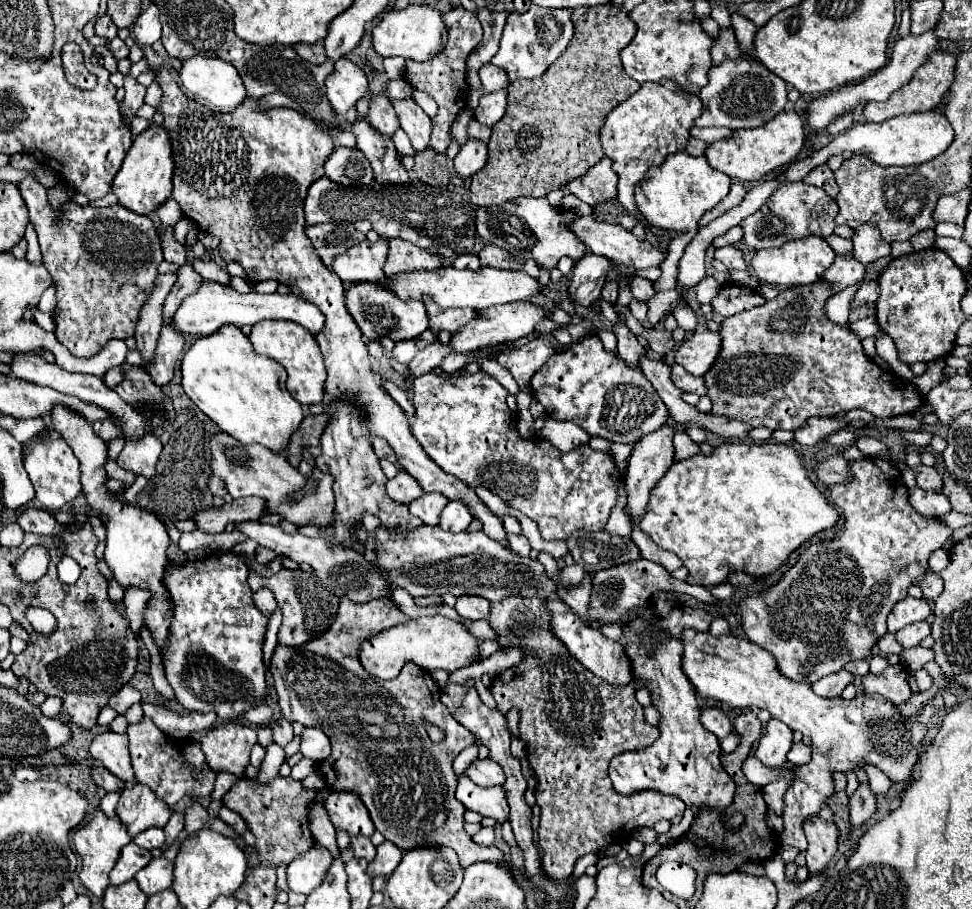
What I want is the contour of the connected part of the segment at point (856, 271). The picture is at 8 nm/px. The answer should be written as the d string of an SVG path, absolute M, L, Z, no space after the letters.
M836 255L834 265L826 269L822 279L832 283L834 291L840 291L850 283L860 283L864 275L866 275L866 267L860 261L854 261L854 255Z

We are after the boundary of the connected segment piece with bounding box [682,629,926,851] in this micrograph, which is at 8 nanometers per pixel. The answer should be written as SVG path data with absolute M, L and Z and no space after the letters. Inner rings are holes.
M686 629L682 633L682 643L682 669L700 697L710 697L740 709L766 709L774 719L780 719L790 729L802 731L802 735L812 739L812 761L798 767L796 781L784 795L786 809L782 817L784 831L780 833L782 843L800 851L806 849L802 821L804 817L818 813L820 805L826 803L832 795L834 769L846 773L854 767L862 767L862 763L868 761L882 769L892 781L904 781L912 773L912 767L918 763L918 749L926 735L926 725L902 717L890 701L884 701L884 697L864 693L858 693L852 701L842 697L818 697L808 683L794 683L788 677L782 677L774 657L768 651L732 635L714 637L710 633Z

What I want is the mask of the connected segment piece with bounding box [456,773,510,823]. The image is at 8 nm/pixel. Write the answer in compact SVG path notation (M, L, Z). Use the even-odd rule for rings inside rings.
M466 773L458 777L458 787L456 787L456 799L464 803L466 809L476 811L484 817L494 817L496 821L504 823L508 819L508 801L506 801L506 789L496 785L496 787L478 787L474 785Z

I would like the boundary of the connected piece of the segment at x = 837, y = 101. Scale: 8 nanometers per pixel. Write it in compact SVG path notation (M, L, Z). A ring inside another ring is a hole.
M928 31L924 35L916 35L916 37L908 35L904 39L898 39L898 43L892 49L892 57L888 59L888 63L882 69L878 69L878 73L872 73L870 77L866 77L866 79L862 79L858 83L852 83L852 85L846 85L846 87L842 87L842 89L838 89L834 93L828 93L828 95L824 95L824 97L820 97L820 99L816 99L816 101L812 101L808 105L806 115L808 115L810 131L818 133L818 131L826 129L828 123L832 123L838 115L854 111L856 105L860 105L860 103L866 103L866 101L886 101L896 89L900 89L902 85L906 85L912 79L914 71L936 49L938 49L938 37L934 37L932 31Z

